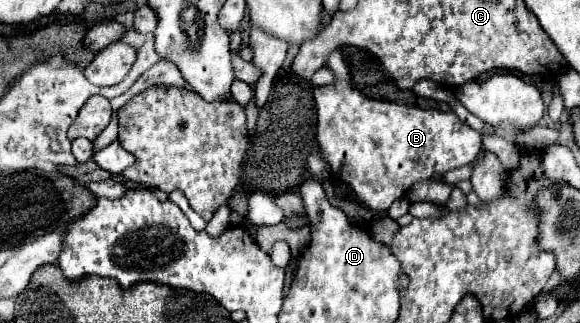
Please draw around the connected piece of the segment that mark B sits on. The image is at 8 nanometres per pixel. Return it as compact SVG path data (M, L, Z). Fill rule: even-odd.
M334 50L328 58L328 68L336 74L336 84L334 86L322 86L322 88L312 88L314 102L316 102L316 116L318 116L318 128L316 128L316 138L320 144L320 150L324 158L330 162L330 168L334 174L340 176L342 182L346 182L358 200L366 204L370 210L384 212L390 208L390 204L412 188L412 184L428 178L440 178L446 170L466 166L474 160L478 150L482 150L482 140L476 130L466 126L464 122L458 120L458 116L448 110L422 110L416 106L408 104L396 104L388 100L372 100L358 92L352 86L348 66L344 62L344 56L340 50Z

